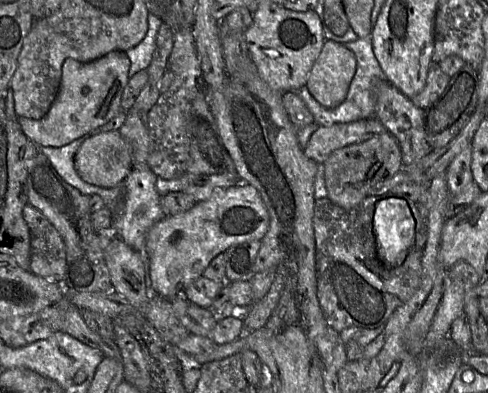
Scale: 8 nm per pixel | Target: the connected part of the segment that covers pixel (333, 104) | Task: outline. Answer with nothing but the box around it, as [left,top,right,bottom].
[305,40,356,109]

